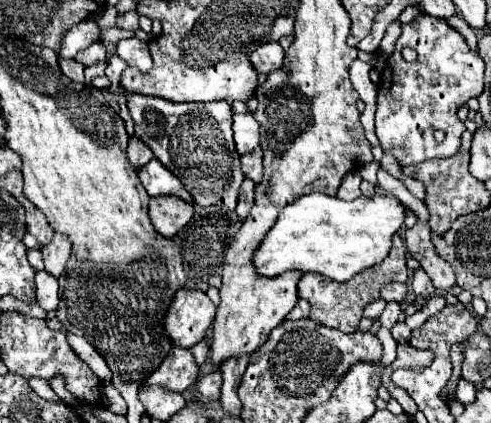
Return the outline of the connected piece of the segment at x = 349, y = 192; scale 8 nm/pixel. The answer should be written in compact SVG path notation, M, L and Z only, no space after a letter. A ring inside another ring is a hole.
M358 170L348 172L348 174L344 176L344 180L342 180L340 190L338 190L338 198L342 198L342 200L354 200L354 198L362 196L362 192L360 192L360 182L362 182L362 176L360 176Z

